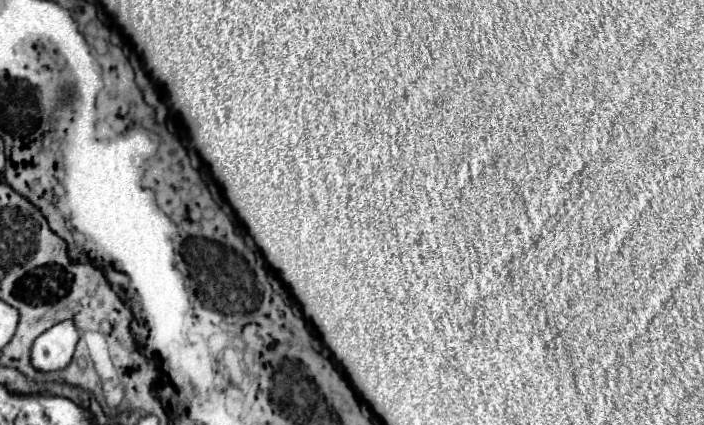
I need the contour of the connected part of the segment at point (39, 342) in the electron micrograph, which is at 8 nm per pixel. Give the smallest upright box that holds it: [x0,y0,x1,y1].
[30,323,78,373]

